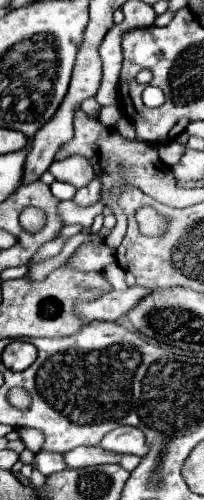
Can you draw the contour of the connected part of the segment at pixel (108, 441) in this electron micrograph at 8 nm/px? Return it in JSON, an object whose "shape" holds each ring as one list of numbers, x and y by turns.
{"shape":[[120,426,112,432,108,432,100,446,104,450,116,452,116,454,136,454,136,456,144,456,148,452,146,444,144,444,144,434,138,428,132,426]]}

